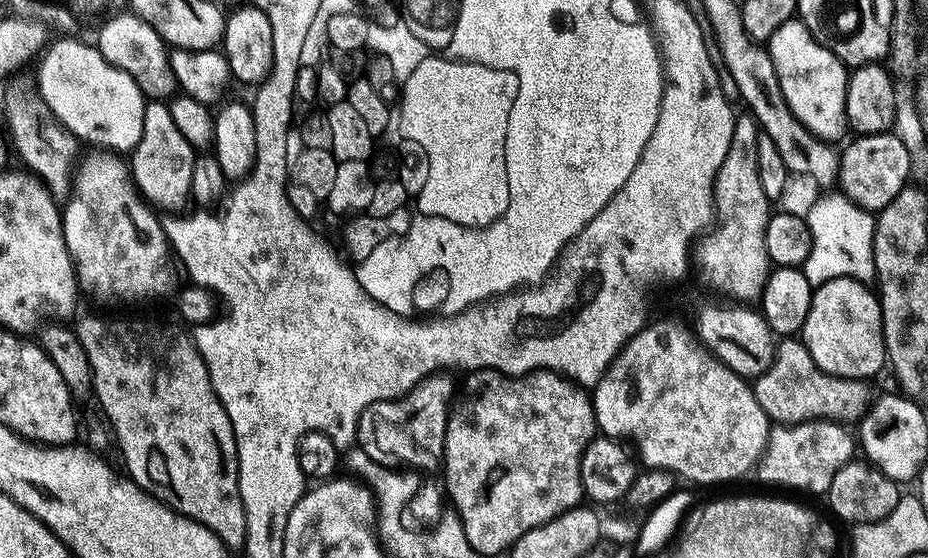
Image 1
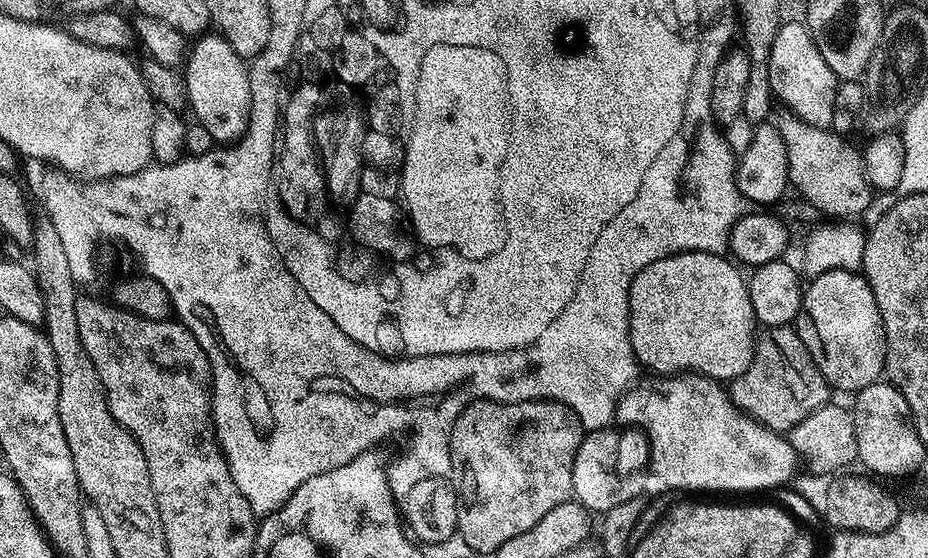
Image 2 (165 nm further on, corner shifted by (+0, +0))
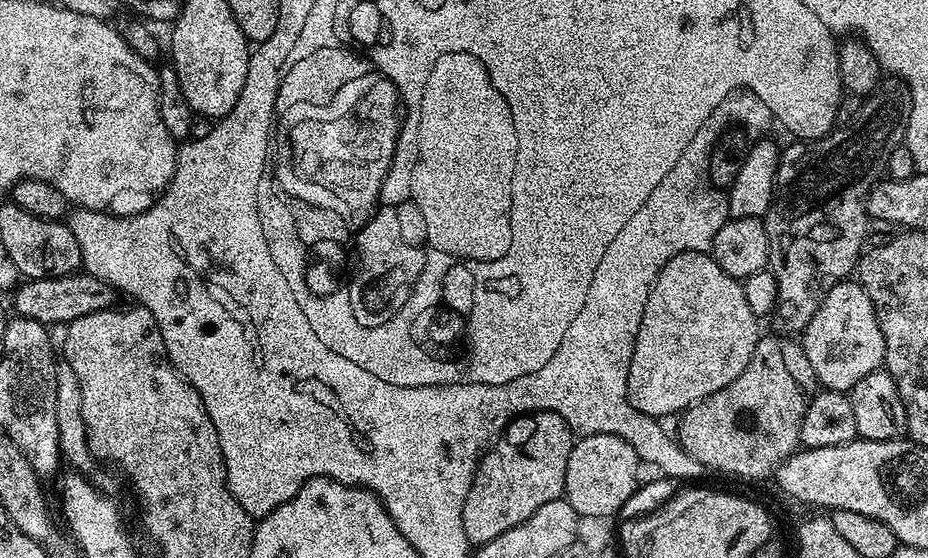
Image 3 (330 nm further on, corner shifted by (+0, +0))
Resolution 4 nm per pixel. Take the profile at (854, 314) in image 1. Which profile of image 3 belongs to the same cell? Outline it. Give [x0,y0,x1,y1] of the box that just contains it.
[802,279,884,393]

